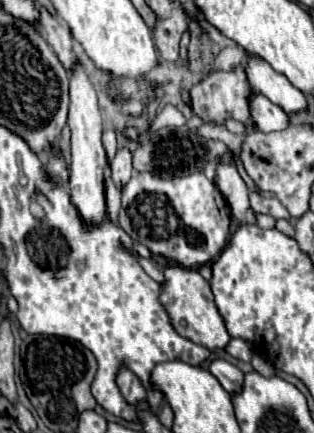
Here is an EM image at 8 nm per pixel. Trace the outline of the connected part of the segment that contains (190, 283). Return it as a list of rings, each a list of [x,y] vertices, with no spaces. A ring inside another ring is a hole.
[[[178,264],[166,266],[164,282],[160,284],[160,302],[170,316],[170,324],[174,326],[174,330],[180,336],[188,338],[190,342],[204,346],[208,350],[224,348],[230,342],[230,334],[226,332],[226,326],[222,324],[222,316],[218,316],[218,310],[214,308],[210,284],[198,274],[198,270],[184,268]]]

